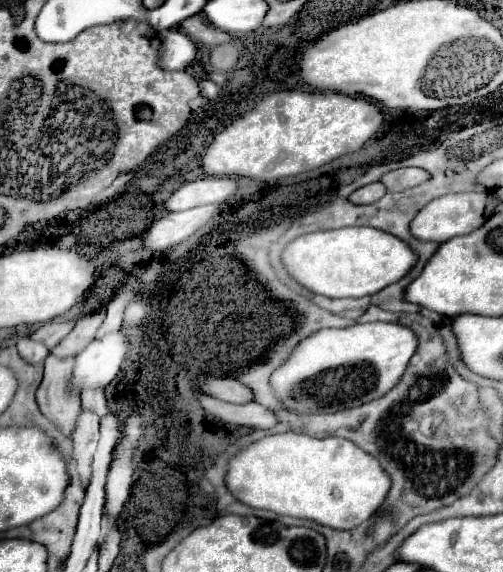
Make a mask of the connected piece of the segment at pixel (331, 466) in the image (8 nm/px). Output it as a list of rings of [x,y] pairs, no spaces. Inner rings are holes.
[[[278,433],[264,437],[262,441],[256,441],[238,453],[230,461],[226,485],[238,501],[254,509],[266,509],[278,515],[308,519],[344,531],[344,529],[352,529],[358,521],[364,521],[378,511],[378,507],[384,503],[390,491],[390,475],[380,467],[376,457],[356,447],[356,443],[348,439],[342,437],[316,439],[298,433]]]

